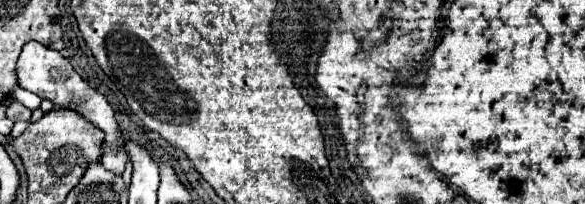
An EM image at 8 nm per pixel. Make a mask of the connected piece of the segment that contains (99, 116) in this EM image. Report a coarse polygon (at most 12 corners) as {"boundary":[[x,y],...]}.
{"boundary":[[29,41],[17,85],[71,107],[123,147],[107,99],[51,47]]}

